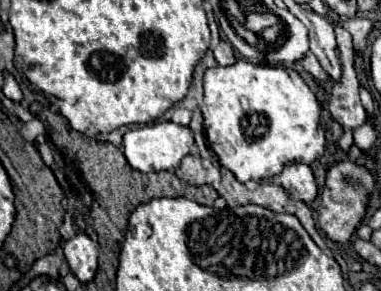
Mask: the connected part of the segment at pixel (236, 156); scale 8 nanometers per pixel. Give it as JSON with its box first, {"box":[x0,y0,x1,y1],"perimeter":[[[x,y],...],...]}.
{"box":[201,61,326,183],"perimeter":[[[237,61],[235,65],[229,65],[229,67],[213,67],[213,69],[207,69],[207,71],[205,71],[205,77],[203,77],[203,87],[205,87],[205,97],[203,97],[203,107],[201,107],[201,111],[203,111],[203,123],[207,143],[209,143],[209,147],[217,153],[219,163],[221,163],[225,169],[229,169],[229,171],[237,177],[237,181],[241,181],[241,183],[247,183],[249,179],[253,179],[253,181],[265,181],[265,179],[269,179],[269,177],[273,177],[273,175],[279,175],[279,173],[283,171],[283,167],[287,167],[287,165],[293,165],[293,163],[299,163],[299,161],[303,161],[303,163],[309,165],[309,163],[313,163],[315,159],[319,159],[319,157],[324,154],[326,131],[321,126],[321,123],[319,123],[319,111],[321,111],[321,109],[319,109],[319,101],[317,101],[315,93],[307,87],[307,83],[301,79],[301,75],[297,75],[295,71],[291,71],[291,69],[280,65],[253,65],[253,63],[249,63],[249,61]]]}

